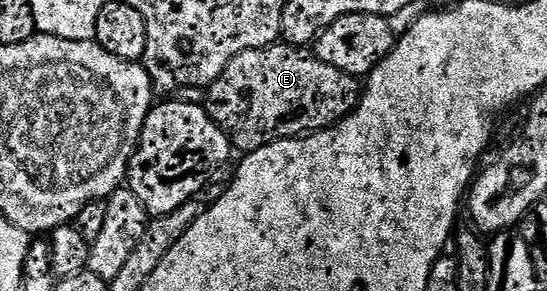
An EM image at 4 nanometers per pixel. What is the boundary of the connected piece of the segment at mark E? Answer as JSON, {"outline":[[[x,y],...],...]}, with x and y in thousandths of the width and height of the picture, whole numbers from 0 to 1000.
{"outline":[[[527,151],[426,189],[378,306],[375,375],[395,433],[426,467],[499,447],[534,405],[543,405],[550,433],[565,433],[558,440],[587,440],[600,419],[614,426],[651,375],[664,320],[662,285],[647,258],[605,234],[605,220],[590,220],[570,182]]]}

